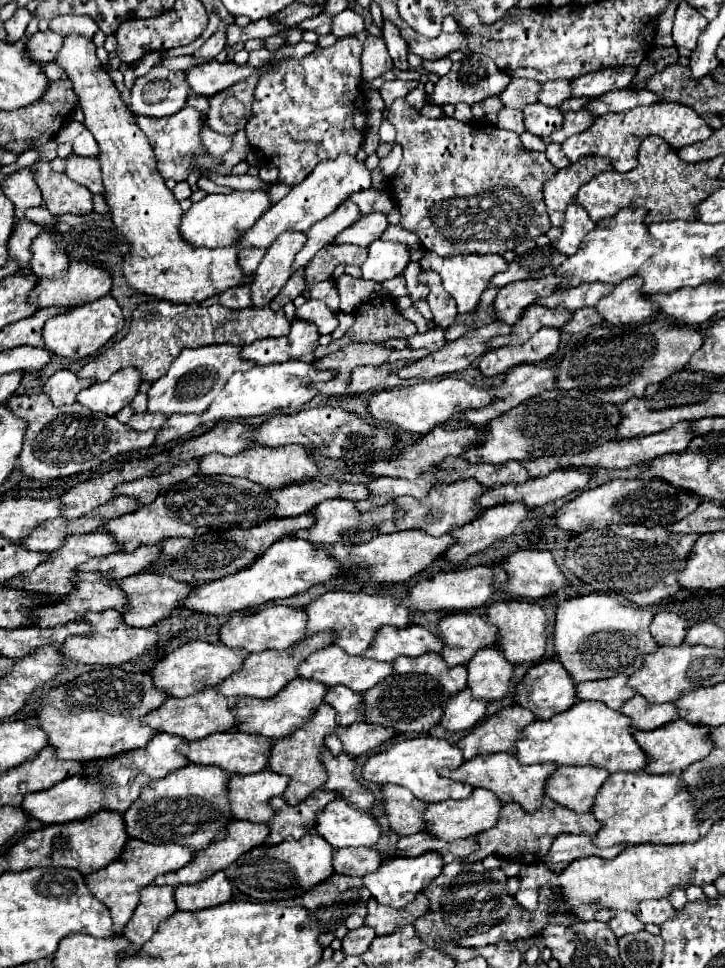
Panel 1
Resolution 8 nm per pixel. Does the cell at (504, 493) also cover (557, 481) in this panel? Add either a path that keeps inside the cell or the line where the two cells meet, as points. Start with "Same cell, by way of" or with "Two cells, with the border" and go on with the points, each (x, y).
Same cell, by way of (521, 491)

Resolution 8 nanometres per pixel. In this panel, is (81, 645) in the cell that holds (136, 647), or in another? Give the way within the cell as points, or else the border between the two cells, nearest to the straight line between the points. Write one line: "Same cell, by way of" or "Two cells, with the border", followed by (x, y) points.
Same cell, by way of (108, 644)

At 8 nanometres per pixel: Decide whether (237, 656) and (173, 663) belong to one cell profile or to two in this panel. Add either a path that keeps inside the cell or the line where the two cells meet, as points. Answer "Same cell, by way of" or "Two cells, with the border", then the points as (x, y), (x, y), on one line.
Same cell, by way of (203, 662)

